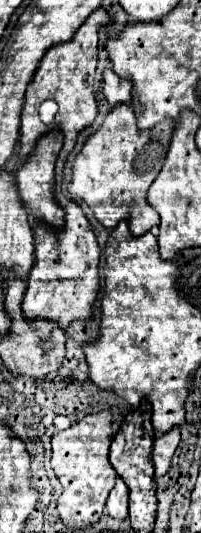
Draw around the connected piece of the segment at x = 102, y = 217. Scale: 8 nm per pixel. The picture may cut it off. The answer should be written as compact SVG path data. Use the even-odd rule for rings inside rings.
M115 106L107 114L103 126L85 142L83 150L75 158L69 194L83 200L93 210L95 218L107 228L115 228L121 220L125 220L133 236L149 232L159 226L159 216L147 202L147 190L165 162L171 134L173 124L169 120L151 130L141 130L137 128L131 106Z

